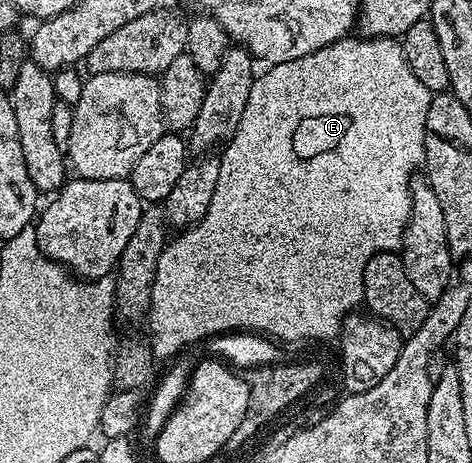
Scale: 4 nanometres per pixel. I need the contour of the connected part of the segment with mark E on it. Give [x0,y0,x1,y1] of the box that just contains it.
[150,37,432,355]

